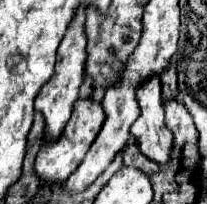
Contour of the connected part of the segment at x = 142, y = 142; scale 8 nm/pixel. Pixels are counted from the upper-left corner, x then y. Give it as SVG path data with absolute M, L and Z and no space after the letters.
M159 78L145 82L145 86L137 90L137 100L141 106L141 116L131 126L131 136L141 154L157 164L167 164L173 150L173 132L165 126Z

